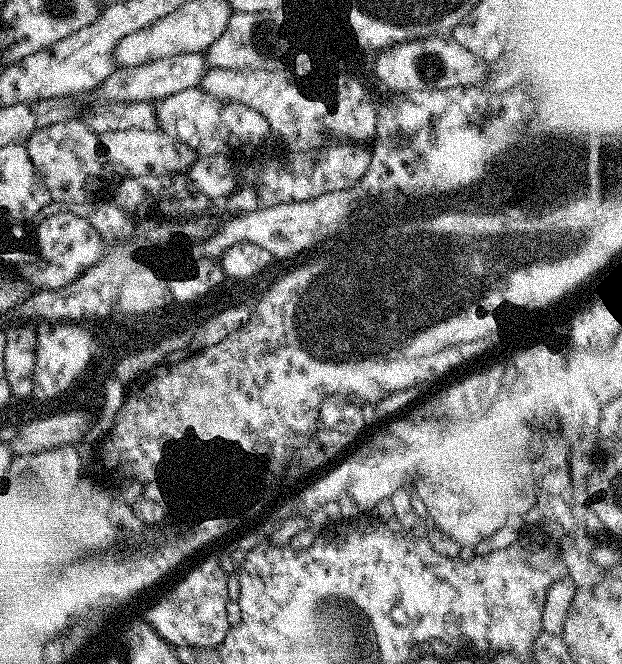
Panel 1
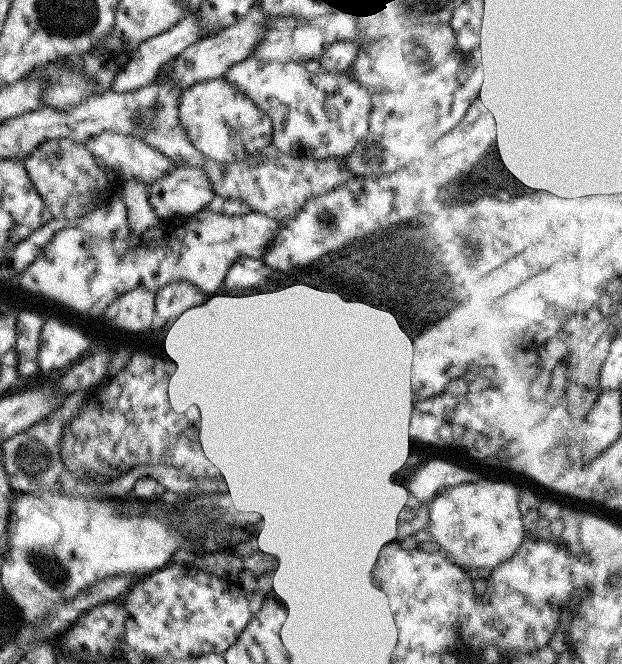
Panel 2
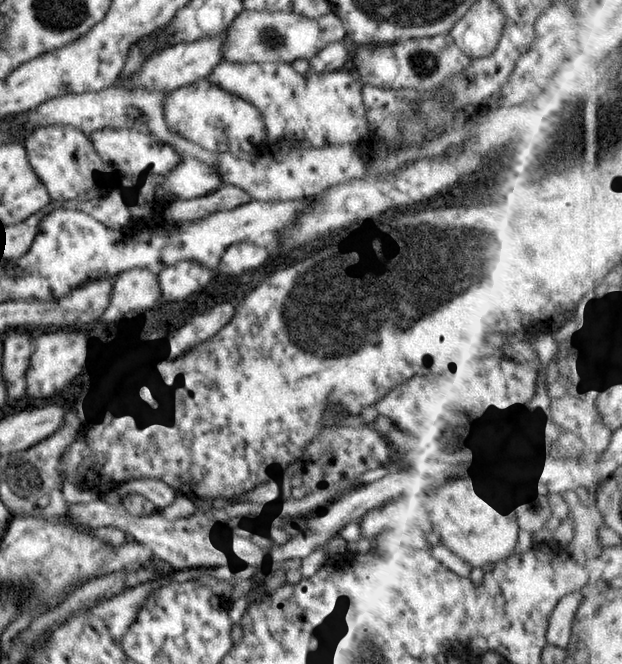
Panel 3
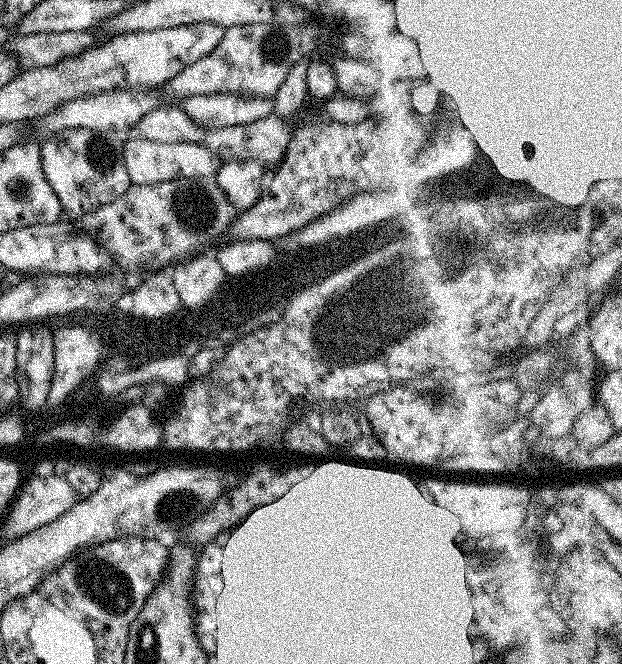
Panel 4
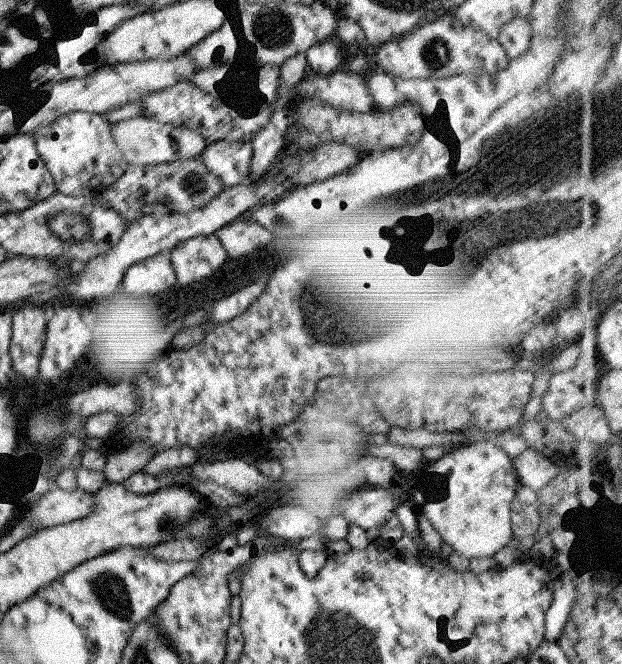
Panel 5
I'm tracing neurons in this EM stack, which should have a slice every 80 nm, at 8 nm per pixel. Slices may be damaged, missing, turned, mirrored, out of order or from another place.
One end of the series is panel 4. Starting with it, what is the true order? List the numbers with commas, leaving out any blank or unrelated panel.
4, 5, 1, 3, 2

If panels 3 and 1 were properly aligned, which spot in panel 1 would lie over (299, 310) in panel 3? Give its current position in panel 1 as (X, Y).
(305, 315)

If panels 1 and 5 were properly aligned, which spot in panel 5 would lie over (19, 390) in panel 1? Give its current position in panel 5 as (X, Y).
(20, 377)

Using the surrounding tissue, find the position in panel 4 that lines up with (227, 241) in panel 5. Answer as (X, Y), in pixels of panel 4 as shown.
(229, 268)

